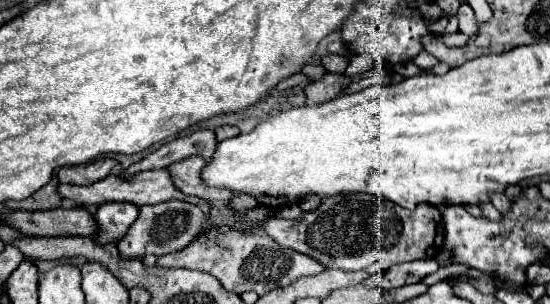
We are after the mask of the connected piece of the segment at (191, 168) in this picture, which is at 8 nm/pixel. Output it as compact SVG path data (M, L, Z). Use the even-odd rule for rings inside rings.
M192 156L188 160L182 160L182 162L176 162L168 168L168 172L172 174L172 180L176 184L178 190L182 190L186 196L198 196L198 198L204 198L204 200L224 200L224 202L230 202L232 200L232 190L228 188L210 188L208 184L204 186L204 180L202 180L202 170L204 170L204 164L208 164L204 158L200 156Z

